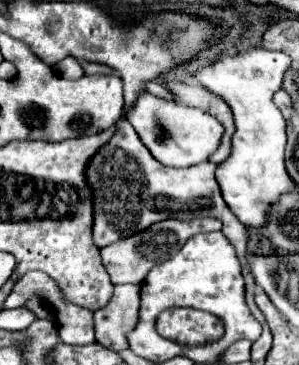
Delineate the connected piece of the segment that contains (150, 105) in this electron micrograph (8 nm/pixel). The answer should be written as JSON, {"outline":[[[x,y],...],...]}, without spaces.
{"outline":[[[141,94],[133,108],[135,110],[127,114],[127,120],[133,124],[135,132],[139,134],[141,142],[149,148],[149,152],[165,166],[187,168],[205,162],[221,142],[223,136],[221,122],[199,108],[163,100],[153,94]]]}

